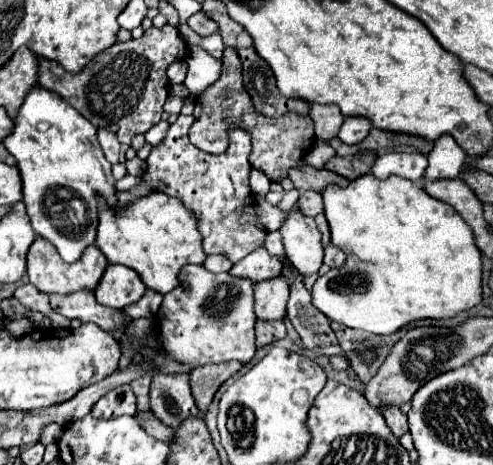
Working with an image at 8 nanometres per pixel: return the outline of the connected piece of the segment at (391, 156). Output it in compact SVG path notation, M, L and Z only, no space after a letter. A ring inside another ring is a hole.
M386 153L380 155L372 167L372 175L376 179L386 179L388 175L398 175L410 181L418 181L424 177L428 167L428 159L422 153Z

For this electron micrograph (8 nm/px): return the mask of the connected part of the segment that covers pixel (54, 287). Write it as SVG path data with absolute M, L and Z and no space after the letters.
M36 239L28 251L28 277L30 277L30 283L40 291L40 293L46 293L46 295L52 295L52 293L58 293L58 295L70 295L70 293L76 293L76 291L82 291L82 289L88 289L88 291L94 291L104 275L108 267L108 261L106 257L92 245L88 247L88 251L84 251L84 259L76 261L76 263L64 263L56 251L56 247L52 247L52 243L48 243L46 239Z

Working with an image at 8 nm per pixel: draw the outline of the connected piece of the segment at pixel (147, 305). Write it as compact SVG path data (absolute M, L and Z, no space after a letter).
M146 291L144 299L140 303L134 303L132 307L126 307L124 313L130 317L154 317L162 305L162 295L156 295L156 291Z

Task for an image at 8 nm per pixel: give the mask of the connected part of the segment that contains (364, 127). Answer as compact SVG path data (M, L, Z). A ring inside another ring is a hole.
M344 119L338 139L346 145L358 145L368 137L370 129L372 125L368 123L368 119Z

